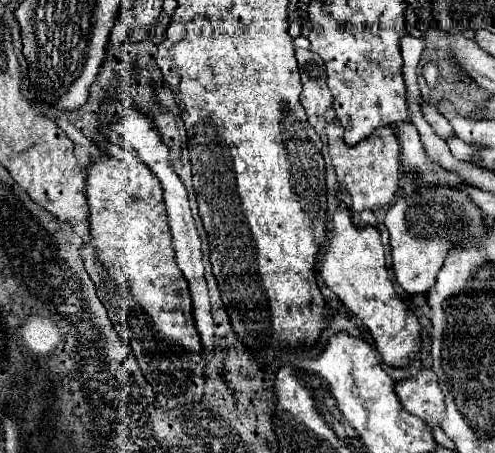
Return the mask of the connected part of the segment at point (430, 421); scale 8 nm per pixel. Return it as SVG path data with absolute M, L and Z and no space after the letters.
M421 369L415 379L397 383L395 391L405 411L423 419L431 429L441 427L445 419L445 403L437 385L437 375L431 369Z

